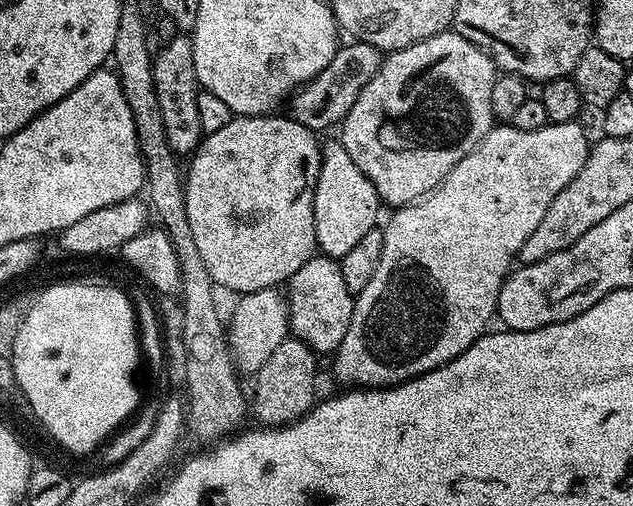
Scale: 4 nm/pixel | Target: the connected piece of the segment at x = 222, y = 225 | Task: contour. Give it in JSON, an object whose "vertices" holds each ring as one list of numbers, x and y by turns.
{"vertices":[[290,115,279,116,232,116,231,121,225,123,225,127,221,127,218,131,213,131,204,136,203,140,199,142,198,149,190,154,189,161,191,161,191,166,188,167,187,165,185,169,185,212,189,217,190,230,193,231,194,242,197,243,197,250,201,255,201,263,205,263,205,271,209,271,212,282,220,290,228,289,229,292,235,293,234,295,282,286,291,280,291,276,294,273,301,271,301,267,305,262,316,256,317,253,315,228,313,227,313,195,315,194,319,168,323,162,321,141,315,138,318,137,316,130,297,123]]}

